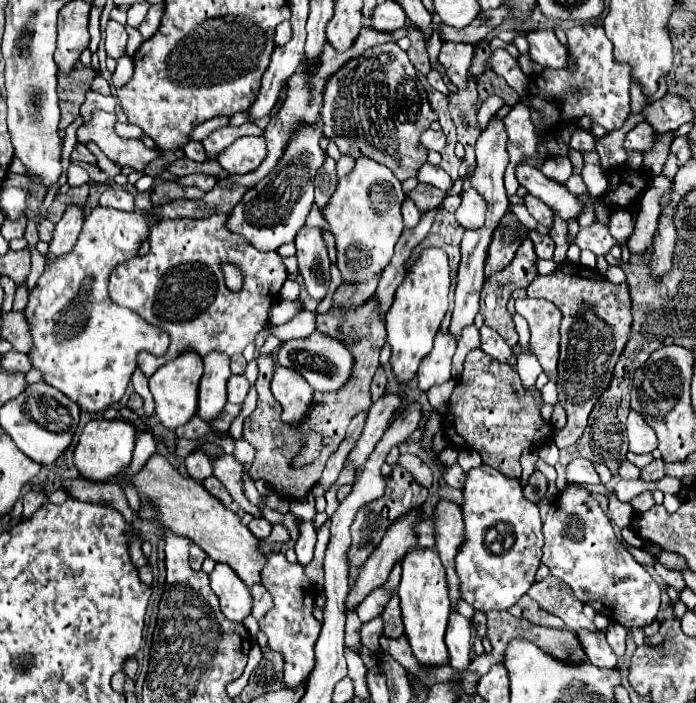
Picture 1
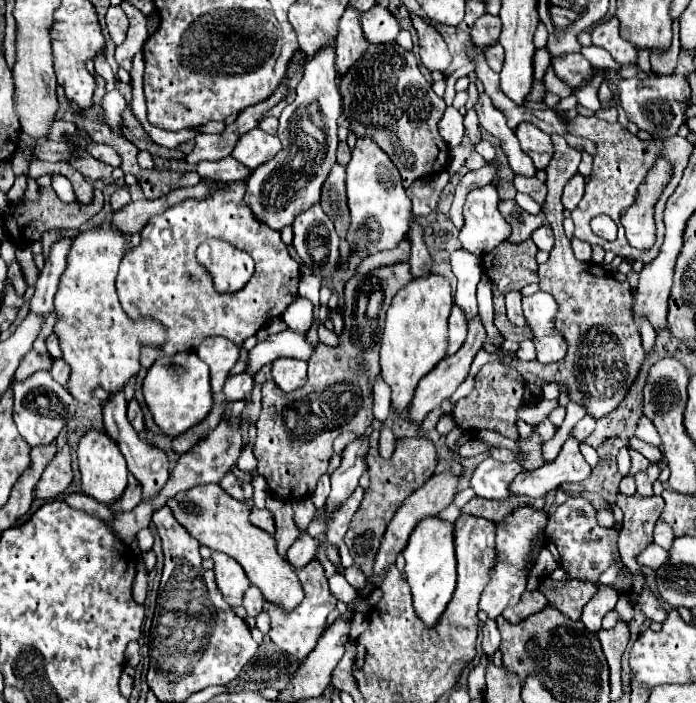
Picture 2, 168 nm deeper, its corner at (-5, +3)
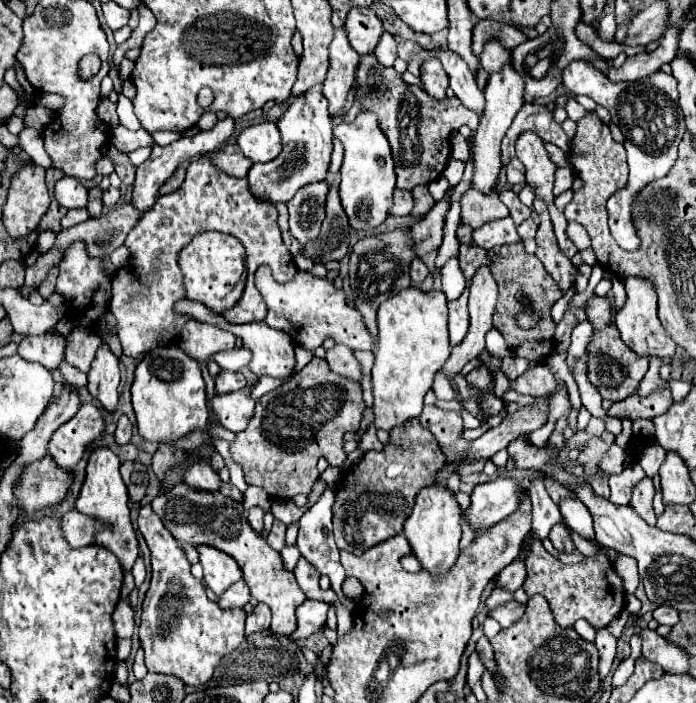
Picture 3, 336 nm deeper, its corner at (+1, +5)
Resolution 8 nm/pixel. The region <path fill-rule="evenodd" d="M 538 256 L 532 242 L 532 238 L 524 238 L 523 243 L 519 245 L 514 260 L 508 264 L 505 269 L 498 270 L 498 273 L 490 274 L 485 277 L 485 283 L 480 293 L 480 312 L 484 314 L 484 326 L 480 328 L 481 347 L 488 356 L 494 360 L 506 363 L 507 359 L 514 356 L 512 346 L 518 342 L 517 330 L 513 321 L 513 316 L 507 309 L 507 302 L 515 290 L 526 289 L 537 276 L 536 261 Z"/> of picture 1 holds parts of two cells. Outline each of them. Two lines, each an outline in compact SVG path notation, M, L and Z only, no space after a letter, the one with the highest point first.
M524 238L523 243L519 245L514 260L508 264L505 269L498 270L498 273L490 274L485 277L485 283L480 293L480 312L484 314L484 325L498 332L509 346L515 346L518 342L517 330L513 321L513 316L507 309L507 302L515 290L526 289L537 276L536 261L538 256L532 242L532 238Z
M481 326L480 335L480 350L484 350L494 360L500 360L500 362L506 363L507 359L514 356L512 346L507 345L505 339L498 332L489 328L489 326Z

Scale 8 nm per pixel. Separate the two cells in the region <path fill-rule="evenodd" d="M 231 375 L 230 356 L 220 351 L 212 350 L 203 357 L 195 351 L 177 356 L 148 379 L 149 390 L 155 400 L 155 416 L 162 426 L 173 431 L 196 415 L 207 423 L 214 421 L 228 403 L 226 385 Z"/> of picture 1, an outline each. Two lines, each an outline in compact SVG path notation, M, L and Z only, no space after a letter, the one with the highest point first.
M212 350L202 357L204 373L199 383L197 415L210 423L218 418L227 401L226 385L231 377L230 356Z
M187 351L167 362L148 379L149 390L155 400L155 416L162 426L175 430L187 424L198 411L199 383L204 373L203 359L195 351Z

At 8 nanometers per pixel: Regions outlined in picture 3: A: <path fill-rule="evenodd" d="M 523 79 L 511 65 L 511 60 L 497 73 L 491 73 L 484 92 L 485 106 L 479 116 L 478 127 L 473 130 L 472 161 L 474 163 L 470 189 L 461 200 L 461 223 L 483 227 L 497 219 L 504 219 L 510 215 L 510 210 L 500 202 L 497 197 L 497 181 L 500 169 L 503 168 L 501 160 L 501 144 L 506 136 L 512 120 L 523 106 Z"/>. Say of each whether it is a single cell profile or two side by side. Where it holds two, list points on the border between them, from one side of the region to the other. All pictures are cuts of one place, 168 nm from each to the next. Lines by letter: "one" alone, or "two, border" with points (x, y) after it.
A: two, border (471, 187), (484, 195), (488, 195), (495, 188)

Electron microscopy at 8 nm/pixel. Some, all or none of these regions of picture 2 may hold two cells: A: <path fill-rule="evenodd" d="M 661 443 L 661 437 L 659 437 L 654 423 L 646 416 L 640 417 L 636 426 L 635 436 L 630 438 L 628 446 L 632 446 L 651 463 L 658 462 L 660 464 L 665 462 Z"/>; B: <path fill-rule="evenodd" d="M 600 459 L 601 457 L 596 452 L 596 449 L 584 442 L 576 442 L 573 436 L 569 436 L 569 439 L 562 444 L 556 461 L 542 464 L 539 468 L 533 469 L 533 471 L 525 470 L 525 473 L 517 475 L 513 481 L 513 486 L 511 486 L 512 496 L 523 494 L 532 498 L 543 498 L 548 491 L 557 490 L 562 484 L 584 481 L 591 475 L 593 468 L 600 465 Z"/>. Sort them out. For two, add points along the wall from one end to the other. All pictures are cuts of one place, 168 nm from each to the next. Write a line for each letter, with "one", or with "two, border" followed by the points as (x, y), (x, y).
A: two, border (634, 436), (647, 442), (660, 448)
B: two, border (580, 442), (579, 450), (581, 455), (593, 467)

